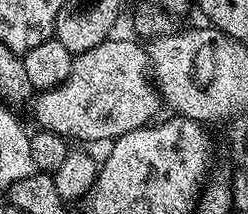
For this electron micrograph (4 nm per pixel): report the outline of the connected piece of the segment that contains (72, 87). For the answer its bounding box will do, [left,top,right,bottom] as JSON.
[32,39,163,142]

